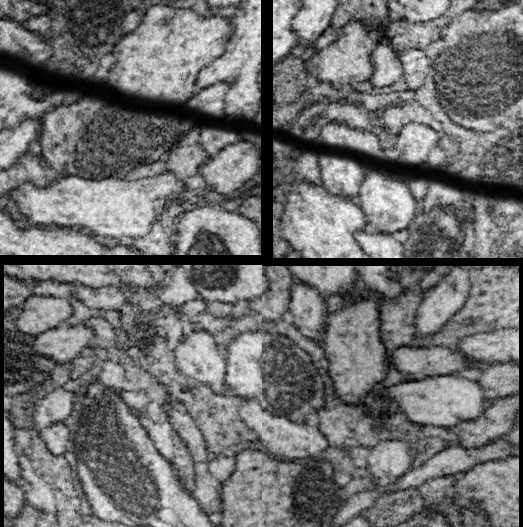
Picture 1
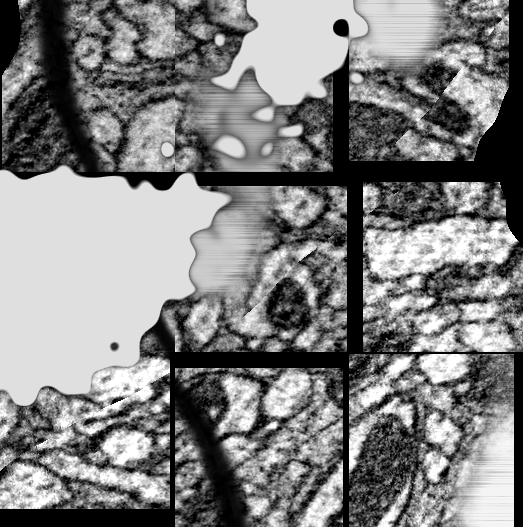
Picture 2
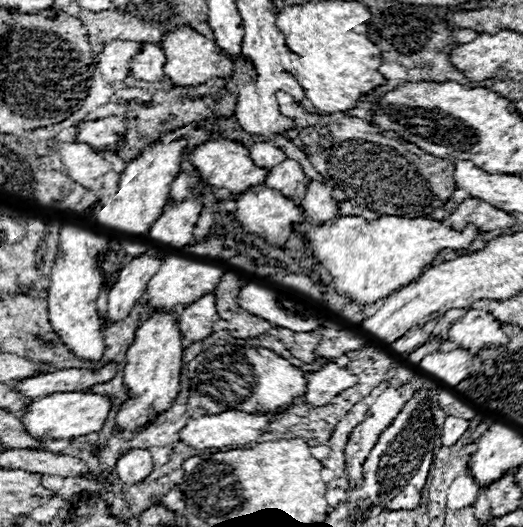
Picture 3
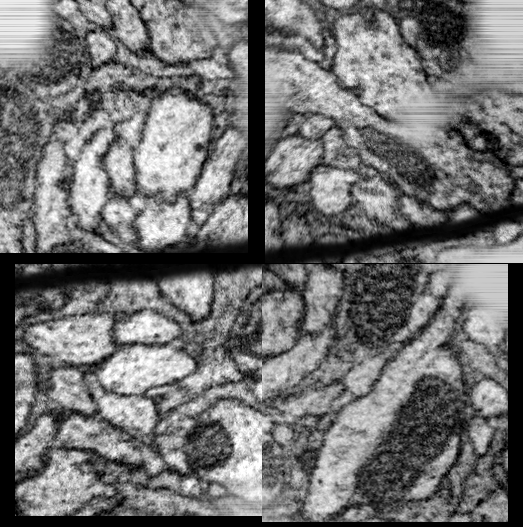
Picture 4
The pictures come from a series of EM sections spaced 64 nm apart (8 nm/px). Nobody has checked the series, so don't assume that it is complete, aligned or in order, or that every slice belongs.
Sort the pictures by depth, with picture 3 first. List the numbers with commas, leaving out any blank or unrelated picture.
3, 1, 2, 4

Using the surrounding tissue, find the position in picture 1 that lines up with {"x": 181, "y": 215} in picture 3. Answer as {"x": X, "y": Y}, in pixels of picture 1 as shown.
{"x": 338, "y": 167}

